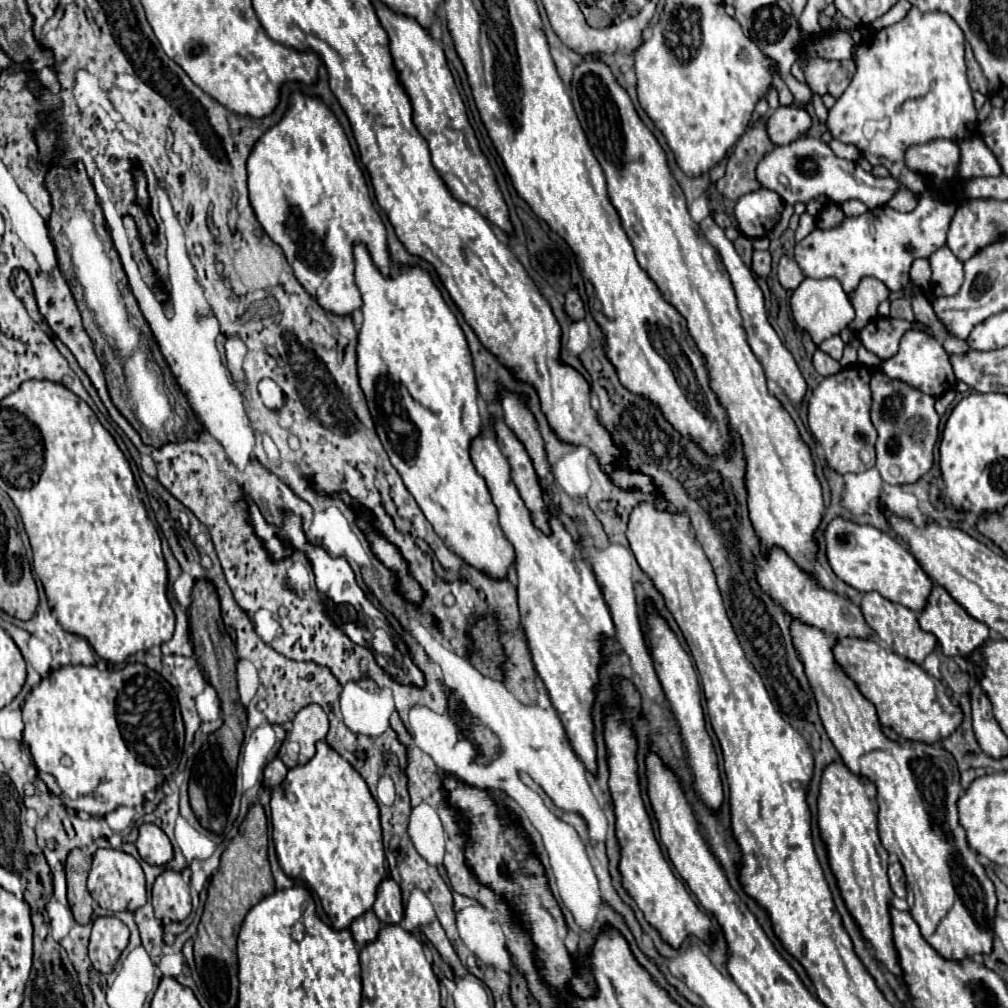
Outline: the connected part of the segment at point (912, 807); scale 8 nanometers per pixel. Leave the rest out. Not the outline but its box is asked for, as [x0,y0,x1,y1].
[790,619,996,959]

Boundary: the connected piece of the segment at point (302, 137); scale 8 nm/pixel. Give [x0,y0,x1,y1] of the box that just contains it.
[248,91,392,315]

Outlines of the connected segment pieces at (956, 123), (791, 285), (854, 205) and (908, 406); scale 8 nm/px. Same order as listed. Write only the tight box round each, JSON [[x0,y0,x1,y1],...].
[[826,7,978,195],[778,257,804,289],[842,201,868,217],[872,367,940,485]]

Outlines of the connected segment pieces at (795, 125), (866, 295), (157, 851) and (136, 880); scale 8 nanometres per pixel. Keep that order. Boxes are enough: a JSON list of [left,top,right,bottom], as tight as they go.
[[768,107,812,145],[850,277,890,333],[136,823,174,865],[88,849,146,911]]

